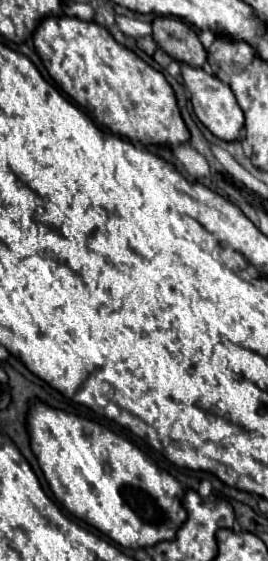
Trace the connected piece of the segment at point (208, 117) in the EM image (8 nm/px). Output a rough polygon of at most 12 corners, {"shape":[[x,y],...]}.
{"shape":[[181,65],[199,121],[225,141],[245,123],[235,93],[203,69]]}

